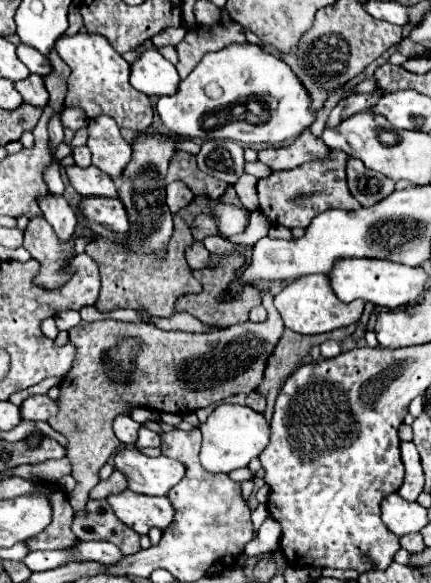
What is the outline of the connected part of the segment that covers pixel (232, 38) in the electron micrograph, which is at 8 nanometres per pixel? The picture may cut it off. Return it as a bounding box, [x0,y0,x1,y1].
[176,22,246,78]

